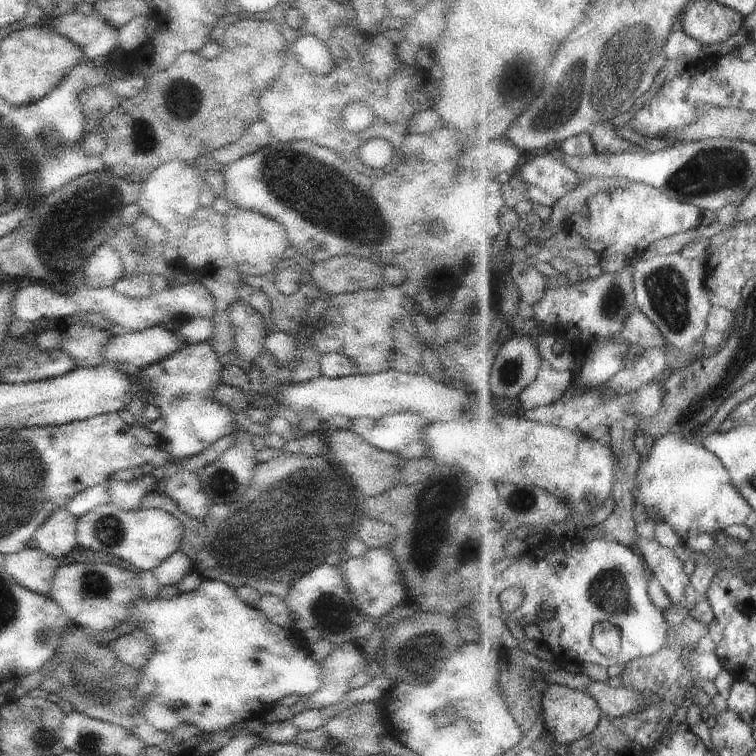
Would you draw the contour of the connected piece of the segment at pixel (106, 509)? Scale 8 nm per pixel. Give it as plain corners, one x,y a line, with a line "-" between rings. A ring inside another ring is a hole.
102,505
79,518
77,542
96,552
122,558
141,570
154,570
180,550
185,535
182,523
169,512
149,506
133,511
116,505

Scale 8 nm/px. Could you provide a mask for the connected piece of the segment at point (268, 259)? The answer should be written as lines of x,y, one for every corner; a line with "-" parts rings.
231,206
226,221
227,243
236,268
253,277
262,276
278,264
284,264
283,254
290,248
287,232
277,220
261,212

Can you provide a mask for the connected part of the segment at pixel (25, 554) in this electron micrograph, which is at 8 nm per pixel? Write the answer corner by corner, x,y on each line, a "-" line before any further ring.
26,547
19,553
3,555
6,570
24,588
50,597
58,562
43,550

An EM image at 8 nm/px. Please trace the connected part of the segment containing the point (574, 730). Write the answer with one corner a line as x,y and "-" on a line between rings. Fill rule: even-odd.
557,683
552,684
545,692
542,711
542,722
538,729
545,731
558,743
566,746
592,734
606,716
597,698
594,698
586,688
578,690

